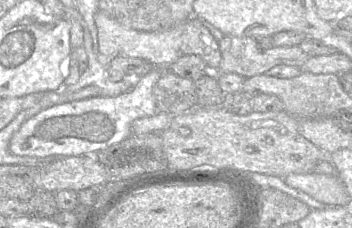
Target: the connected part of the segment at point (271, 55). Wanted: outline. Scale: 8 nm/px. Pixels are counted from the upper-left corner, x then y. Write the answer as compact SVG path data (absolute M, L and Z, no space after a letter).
M224 36L218 42L221 62L216 75L236 73L244 78L265 74L277 65L302 67L309 55L299 46L260 49L253 37Z

